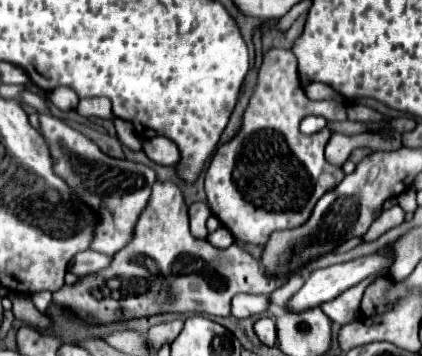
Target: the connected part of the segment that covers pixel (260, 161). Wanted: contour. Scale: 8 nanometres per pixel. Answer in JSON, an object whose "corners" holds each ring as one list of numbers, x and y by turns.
{"corners":[[282,48,268,50,262,58,262,66,258,68,258,84,242,114,240,130,236,132,232,140,218,146,204,178,208,206,212,208,216,218,222,222,222,226,232,232,234,238,264,246,264,242,268,242,268,236,272,232,302,226,310,218,318,198,324,196,328,188,334,188,344,178,342,168,332,166,324,158,324,146,330,138,330,130,324,128,312,136,304,136,298,130,300,120,308,114,324,116,326,120,346,120,346,108,342,106,342,102,338,100,312,102,304,94,304,86,298,78,298,64,292,50,282,50]]}

